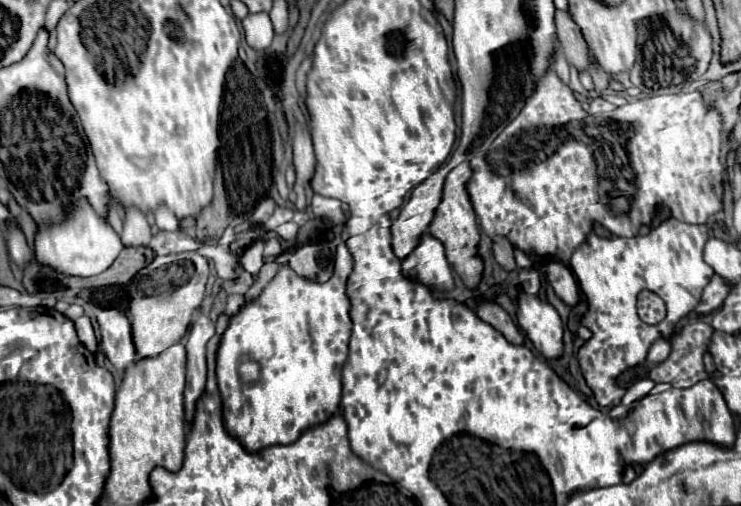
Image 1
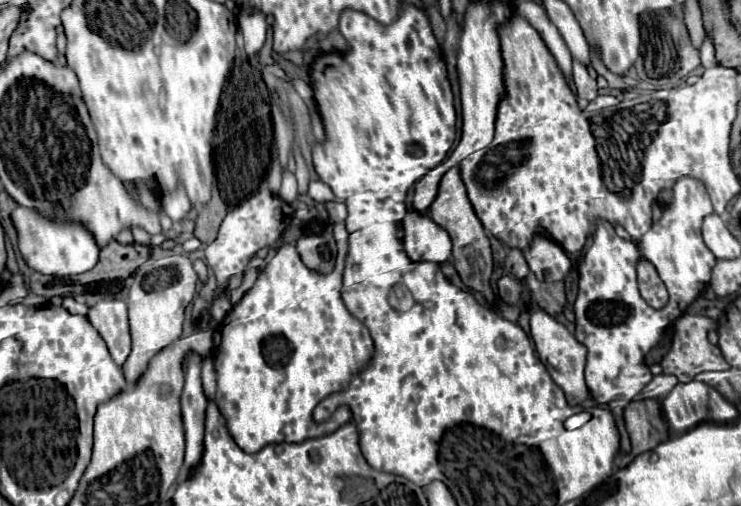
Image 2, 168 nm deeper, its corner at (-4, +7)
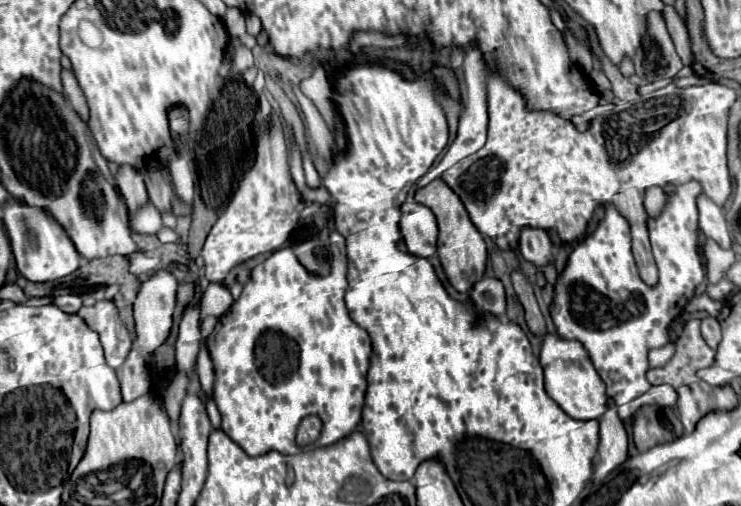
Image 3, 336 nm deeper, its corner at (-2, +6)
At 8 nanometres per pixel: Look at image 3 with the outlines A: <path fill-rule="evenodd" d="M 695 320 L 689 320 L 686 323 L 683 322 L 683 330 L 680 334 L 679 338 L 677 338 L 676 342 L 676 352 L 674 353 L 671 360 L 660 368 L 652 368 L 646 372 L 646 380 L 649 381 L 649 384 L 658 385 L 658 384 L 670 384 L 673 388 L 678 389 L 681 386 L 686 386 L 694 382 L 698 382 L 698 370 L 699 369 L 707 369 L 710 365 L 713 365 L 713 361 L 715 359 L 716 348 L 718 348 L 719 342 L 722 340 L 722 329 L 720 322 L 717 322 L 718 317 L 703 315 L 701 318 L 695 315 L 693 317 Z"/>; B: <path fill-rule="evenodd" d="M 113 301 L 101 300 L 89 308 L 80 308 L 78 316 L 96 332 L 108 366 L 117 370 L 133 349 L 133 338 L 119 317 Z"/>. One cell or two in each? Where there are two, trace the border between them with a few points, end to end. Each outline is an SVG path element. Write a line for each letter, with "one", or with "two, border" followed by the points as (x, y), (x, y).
A: two, border (700, 318), (700, 334), (704, 341), (715, 349)
B: one

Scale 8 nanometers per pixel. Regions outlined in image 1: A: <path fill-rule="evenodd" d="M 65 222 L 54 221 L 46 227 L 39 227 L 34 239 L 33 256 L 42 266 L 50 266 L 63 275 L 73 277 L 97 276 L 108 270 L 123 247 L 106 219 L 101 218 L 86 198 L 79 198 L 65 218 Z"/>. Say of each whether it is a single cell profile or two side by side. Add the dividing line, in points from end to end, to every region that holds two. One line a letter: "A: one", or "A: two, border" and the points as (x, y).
A: one

